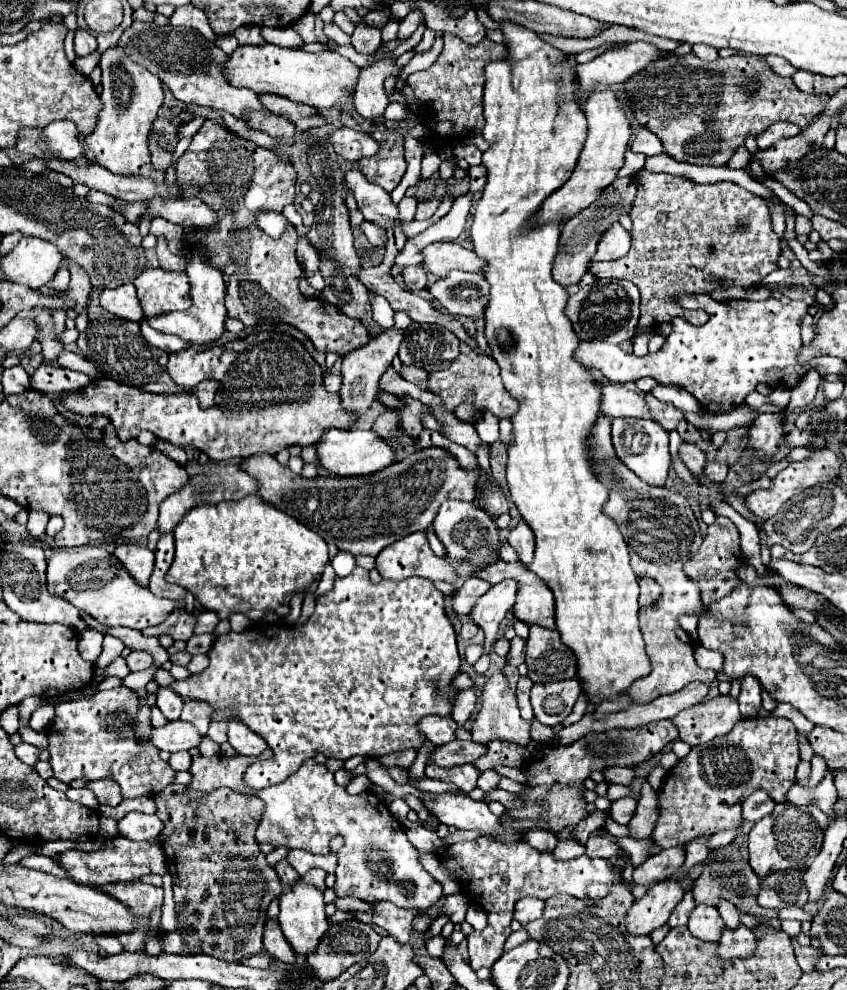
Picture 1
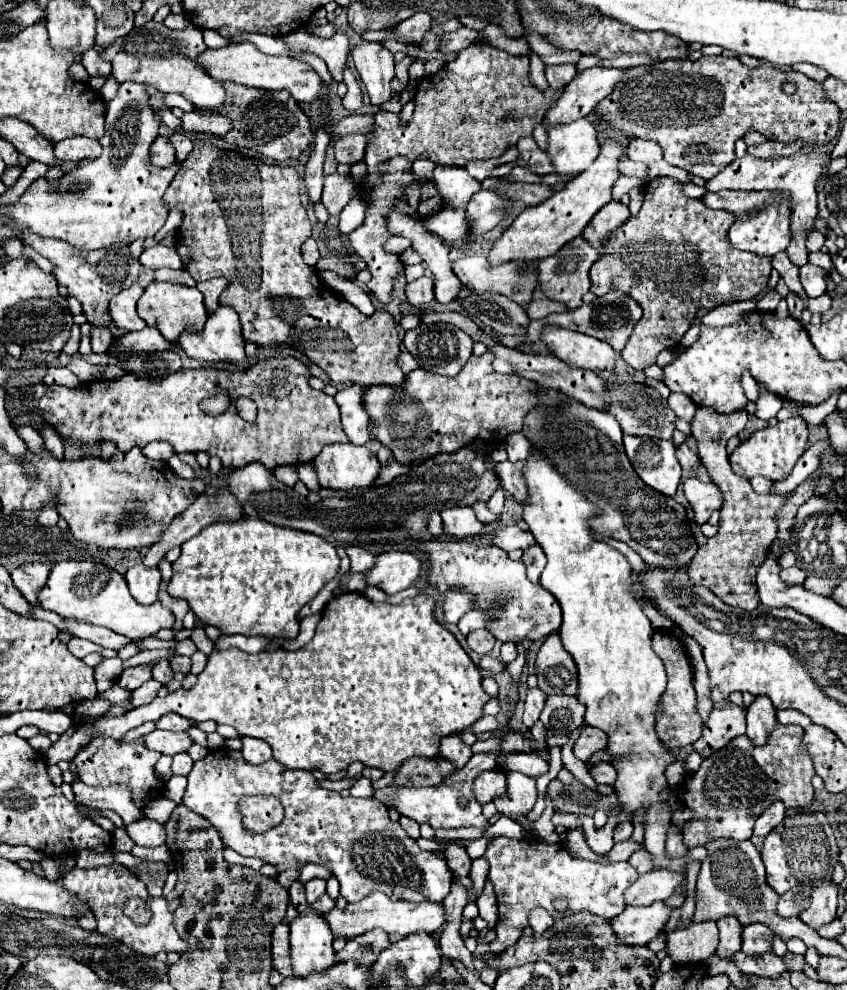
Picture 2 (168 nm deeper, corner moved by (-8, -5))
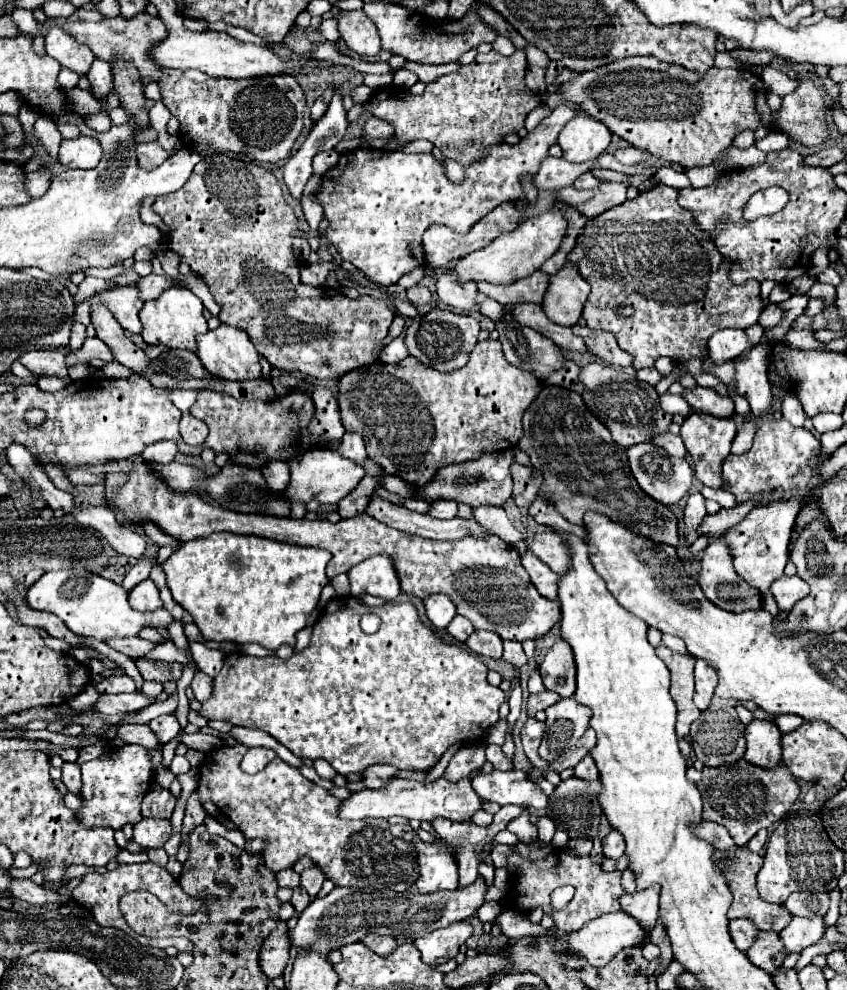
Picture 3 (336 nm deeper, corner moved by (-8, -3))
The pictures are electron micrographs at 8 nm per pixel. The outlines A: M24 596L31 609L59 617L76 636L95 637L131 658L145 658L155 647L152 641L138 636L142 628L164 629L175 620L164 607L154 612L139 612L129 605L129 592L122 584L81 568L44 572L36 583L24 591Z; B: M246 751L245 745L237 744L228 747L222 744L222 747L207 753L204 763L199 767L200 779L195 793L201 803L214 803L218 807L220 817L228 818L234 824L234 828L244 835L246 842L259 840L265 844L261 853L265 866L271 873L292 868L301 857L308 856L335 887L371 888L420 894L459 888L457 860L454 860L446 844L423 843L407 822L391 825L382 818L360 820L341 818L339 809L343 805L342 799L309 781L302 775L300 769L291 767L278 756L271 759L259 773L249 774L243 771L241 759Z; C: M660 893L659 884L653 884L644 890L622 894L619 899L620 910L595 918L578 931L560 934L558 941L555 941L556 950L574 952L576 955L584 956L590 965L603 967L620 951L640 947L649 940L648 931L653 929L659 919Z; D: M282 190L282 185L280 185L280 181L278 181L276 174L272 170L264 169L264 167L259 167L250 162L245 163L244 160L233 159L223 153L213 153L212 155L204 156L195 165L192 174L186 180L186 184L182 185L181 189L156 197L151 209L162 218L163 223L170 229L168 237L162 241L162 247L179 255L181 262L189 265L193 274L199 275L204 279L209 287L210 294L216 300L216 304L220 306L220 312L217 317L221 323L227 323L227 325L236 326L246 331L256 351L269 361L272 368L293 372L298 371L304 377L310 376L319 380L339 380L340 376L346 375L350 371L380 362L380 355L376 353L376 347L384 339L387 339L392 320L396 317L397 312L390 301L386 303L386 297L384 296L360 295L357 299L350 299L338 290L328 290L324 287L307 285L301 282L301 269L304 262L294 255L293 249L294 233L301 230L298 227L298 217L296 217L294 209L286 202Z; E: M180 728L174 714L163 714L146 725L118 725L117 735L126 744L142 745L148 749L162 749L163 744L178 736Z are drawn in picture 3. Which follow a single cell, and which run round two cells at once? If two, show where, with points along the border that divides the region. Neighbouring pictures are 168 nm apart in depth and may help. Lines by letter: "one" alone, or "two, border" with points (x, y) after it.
A: two, border (137, 635), (113, 636), (104, 641)
B: one
C: two, border (620, 910), (624, 910), (633, 916), (648, 930)
D: one
E: two, border (146, 724), (156, 734), (163, 743)

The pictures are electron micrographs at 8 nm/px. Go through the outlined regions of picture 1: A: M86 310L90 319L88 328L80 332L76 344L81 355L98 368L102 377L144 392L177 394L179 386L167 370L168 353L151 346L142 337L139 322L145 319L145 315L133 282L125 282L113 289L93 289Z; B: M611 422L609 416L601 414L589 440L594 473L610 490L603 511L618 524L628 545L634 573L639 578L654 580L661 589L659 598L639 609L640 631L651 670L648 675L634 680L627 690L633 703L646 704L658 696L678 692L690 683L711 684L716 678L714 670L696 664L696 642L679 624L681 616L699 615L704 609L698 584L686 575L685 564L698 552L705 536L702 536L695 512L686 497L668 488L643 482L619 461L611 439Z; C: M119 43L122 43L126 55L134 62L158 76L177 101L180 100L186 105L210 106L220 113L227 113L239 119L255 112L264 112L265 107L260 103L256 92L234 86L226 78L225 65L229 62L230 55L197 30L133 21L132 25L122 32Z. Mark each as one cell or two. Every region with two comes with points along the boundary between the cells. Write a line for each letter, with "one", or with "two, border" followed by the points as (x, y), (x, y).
A: two, border (100, 290), (98, 302), (106, 310), (123, 319), (132, 319), (138, 322)
B: one
C: one

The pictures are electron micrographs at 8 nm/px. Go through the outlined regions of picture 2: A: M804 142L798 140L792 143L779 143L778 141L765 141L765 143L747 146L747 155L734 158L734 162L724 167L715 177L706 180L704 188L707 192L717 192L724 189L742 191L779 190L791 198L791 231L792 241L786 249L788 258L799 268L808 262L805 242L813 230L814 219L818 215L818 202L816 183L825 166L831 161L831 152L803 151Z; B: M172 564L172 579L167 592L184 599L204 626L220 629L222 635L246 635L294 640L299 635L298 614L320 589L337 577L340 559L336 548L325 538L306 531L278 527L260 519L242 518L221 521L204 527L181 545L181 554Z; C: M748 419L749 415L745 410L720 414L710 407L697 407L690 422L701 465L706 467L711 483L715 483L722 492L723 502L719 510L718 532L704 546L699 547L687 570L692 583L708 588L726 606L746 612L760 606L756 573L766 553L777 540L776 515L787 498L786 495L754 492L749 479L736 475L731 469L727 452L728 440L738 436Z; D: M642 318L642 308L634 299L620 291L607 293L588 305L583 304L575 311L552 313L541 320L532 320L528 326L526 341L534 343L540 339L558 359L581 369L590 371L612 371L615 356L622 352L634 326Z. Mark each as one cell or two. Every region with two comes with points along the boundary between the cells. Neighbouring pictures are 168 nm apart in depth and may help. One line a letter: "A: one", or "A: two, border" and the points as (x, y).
A: two, border (801, 150), (791, 155), (773, 158), (757, 158), (747, 154)
B: one
C: one
D: two, border (541, 338), (541, 330), (546, 325), (554, 324), (594, 336), (607, 342), (617, 351)

